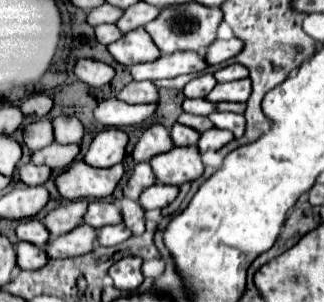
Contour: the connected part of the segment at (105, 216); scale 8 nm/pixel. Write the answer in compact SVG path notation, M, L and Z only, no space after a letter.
M91 201L85 223L89 223L95 229L101 229L105 225L119 225L123 223L121 209L115 203L105 203L105 201Z

